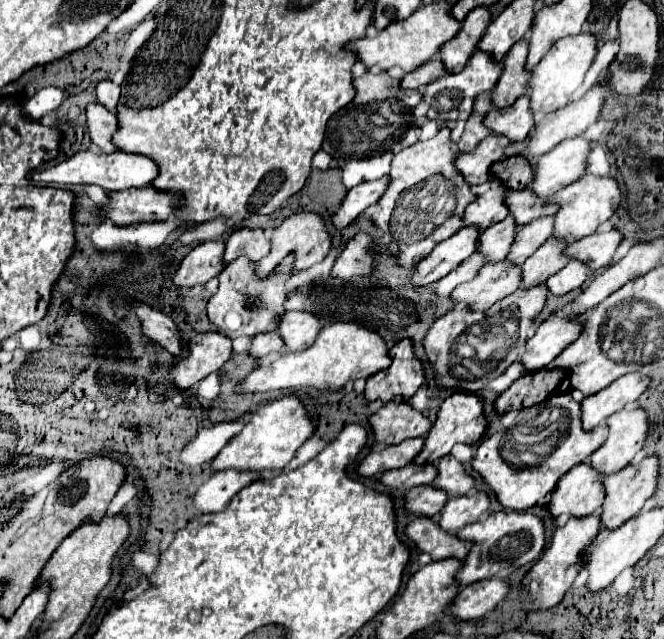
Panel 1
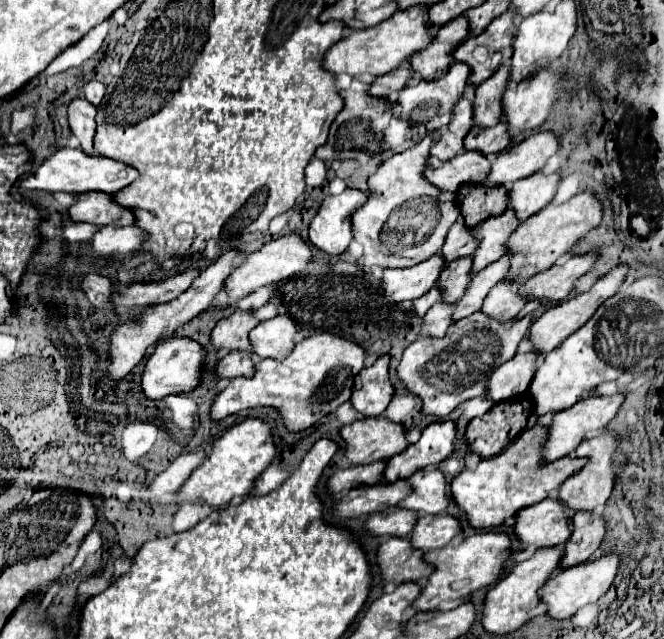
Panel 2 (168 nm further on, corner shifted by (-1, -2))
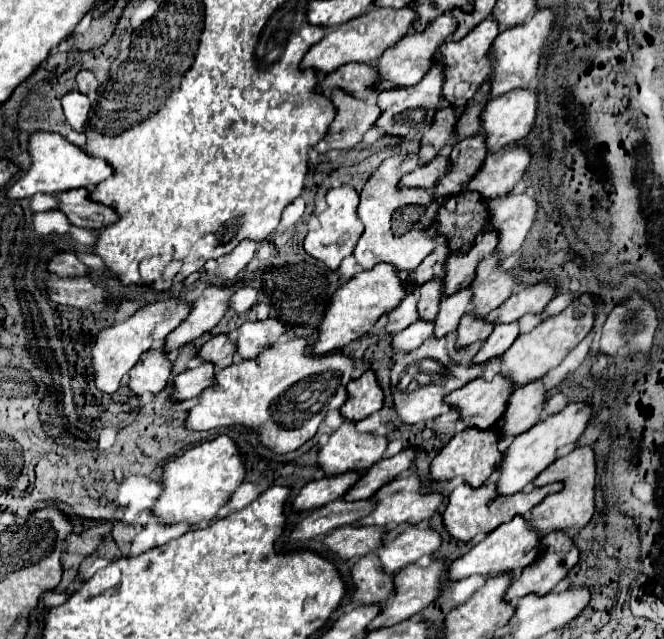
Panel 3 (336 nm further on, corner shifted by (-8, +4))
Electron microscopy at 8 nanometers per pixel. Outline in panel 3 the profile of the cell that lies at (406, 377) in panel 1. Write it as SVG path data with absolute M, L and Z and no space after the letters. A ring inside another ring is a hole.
M371 370L363 372L357 380L347 384L347 400L339 408L341 416L351 422L359 422L369 414L381 410L383 406L383 390L375 380Z

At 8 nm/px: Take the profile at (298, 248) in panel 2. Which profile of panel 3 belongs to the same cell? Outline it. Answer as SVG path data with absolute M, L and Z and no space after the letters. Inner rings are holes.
M241 284L233 286L209 286L201 292L197 300L191 304L189 316L175 328L173 334L169 334L163 342L163 350L167 354L179 350L181 346L197 340L205 332L211 332L213 326L225 316L227 302L235 294L235 290L241 288Z

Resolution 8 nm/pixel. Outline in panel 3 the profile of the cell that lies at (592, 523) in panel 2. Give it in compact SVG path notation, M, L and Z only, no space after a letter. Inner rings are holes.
M551 532L539 540L539 556L533 564L521 570L513 584L505 592L505 600L527 594L549 594L555 584L559 584L567 572L577 564L579 550L571 538L565 538L561 532Z

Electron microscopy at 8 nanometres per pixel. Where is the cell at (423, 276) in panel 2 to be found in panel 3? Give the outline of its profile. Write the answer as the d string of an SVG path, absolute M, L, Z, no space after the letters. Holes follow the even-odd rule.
M375 264L375 268L357 272L329 298L329 306L323 320L317 324L317 342L311 346L311 354L329 354L345 344L361 338L379 320L381 314L391 312L407 292L407 286L399 278L401 274L391 264Z

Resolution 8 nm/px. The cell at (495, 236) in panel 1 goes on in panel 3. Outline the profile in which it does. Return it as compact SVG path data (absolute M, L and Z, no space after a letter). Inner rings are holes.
M439 278L421 286L419 302L417 302L421 320L429 320L429 322L435 320L437 310L439 310L439 302L441 302L441 286L443 286L443 282Z

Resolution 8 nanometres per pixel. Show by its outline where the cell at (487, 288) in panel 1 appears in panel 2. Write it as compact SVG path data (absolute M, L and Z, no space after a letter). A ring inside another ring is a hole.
M436 302L424 316L424 330L422 334L430 334L430 336L438 336L442 338L442 334L446 334L446 330L454 324L454 318L452 318L452 312L454 312L454 304L450 302Z

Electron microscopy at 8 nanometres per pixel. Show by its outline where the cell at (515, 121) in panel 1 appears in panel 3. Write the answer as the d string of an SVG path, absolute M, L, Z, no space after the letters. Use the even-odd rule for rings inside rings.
M483 136L457 140L449 154L449 162L451 162L449 174L435 184L433 198L439 200L439 198L461 194L469 178L479 170L485 158L485 152L487 152L487 146L485 146Z

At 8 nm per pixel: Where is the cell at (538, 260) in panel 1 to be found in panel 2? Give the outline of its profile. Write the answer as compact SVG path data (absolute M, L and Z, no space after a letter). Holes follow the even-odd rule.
M512 280L498 282L484 300L482 312L494 316L498 320L514 318L528 302L528 296L520 294L520 284Z

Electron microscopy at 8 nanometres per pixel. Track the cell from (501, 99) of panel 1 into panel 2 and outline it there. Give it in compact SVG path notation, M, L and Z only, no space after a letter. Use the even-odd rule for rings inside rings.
M500 66L486 82L476 86L474 124L496 126L502 118L502 94L510 82L510 68Z

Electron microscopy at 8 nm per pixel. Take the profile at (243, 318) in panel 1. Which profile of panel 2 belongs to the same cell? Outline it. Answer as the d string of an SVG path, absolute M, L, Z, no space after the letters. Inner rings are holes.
M234 310L228 318L216 322L212 330L212 344L228 350L248 350L250 330L258 324L254 310Z

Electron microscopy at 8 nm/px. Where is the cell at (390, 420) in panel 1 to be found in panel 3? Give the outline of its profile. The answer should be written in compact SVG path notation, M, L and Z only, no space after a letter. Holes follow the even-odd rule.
M345 420L339 430L335 430L319 448L317 466L327 476L343 472L365 472L383 456L385 448L385 436L359 434L355 430L355 424Z

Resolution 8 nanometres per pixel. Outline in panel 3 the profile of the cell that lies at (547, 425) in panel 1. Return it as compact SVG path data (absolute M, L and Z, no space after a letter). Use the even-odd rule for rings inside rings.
M487 482L483 484L481 488L471 488L467 484L459 484L449 500L447 500L447 508L443 512L443 526L445 530L449 532L449 536L453 540L459 540L459 542L469 542L471 538L475 538L477 534L487 534L491 530L495 530L497 526L513 520L513 516L527 516L545 496L553 494L553 492L559 492L563 486L561 482L557 484L547 484L545 488L527 488L527 490L521 490L513 496L499 496L491 502L491 496L493 496L493 482Z

